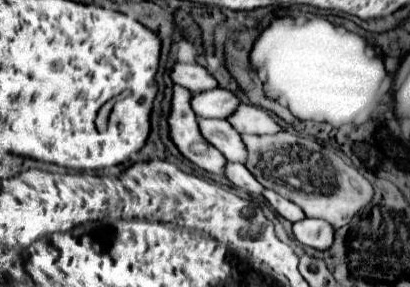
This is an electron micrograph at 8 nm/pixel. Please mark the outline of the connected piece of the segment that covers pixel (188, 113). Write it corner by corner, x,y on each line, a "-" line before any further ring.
174,85
168,117
168,135
172,143
178,147
178,151
196,167
212,175
222,175
226,159
224,155
220,155
218,149
206,143
204,137
200,137
198,119
190,107
190,97
192,97
190,91

